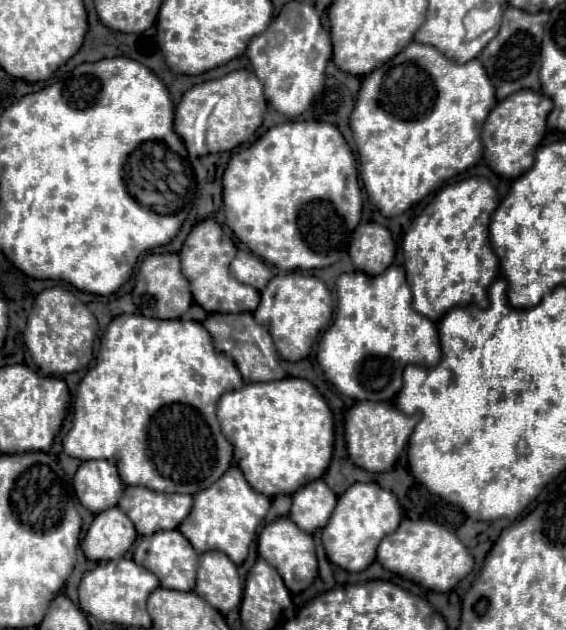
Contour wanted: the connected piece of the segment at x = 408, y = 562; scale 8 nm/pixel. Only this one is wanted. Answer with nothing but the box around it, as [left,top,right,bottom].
[377,519,473,591]

